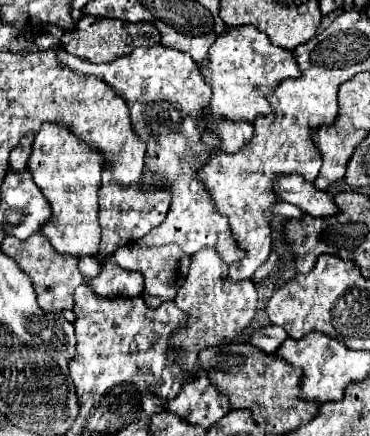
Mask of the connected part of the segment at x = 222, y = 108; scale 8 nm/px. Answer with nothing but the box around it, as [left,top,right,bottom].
[202,25,300,123]

